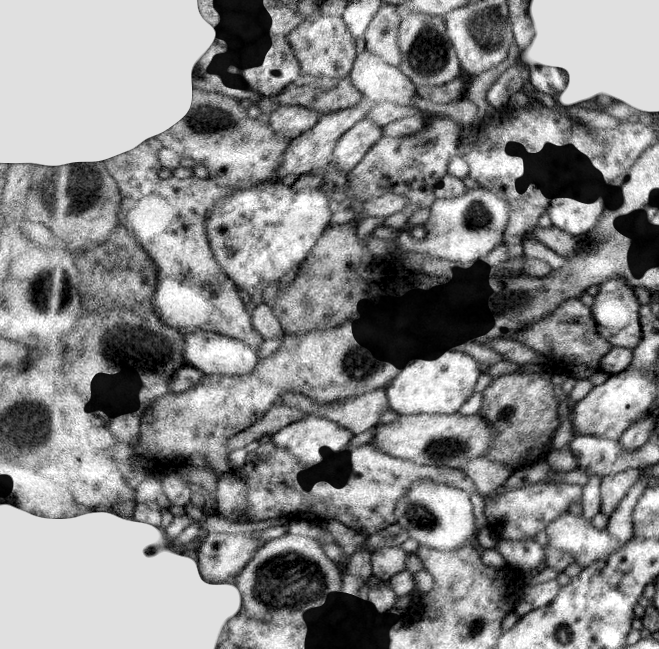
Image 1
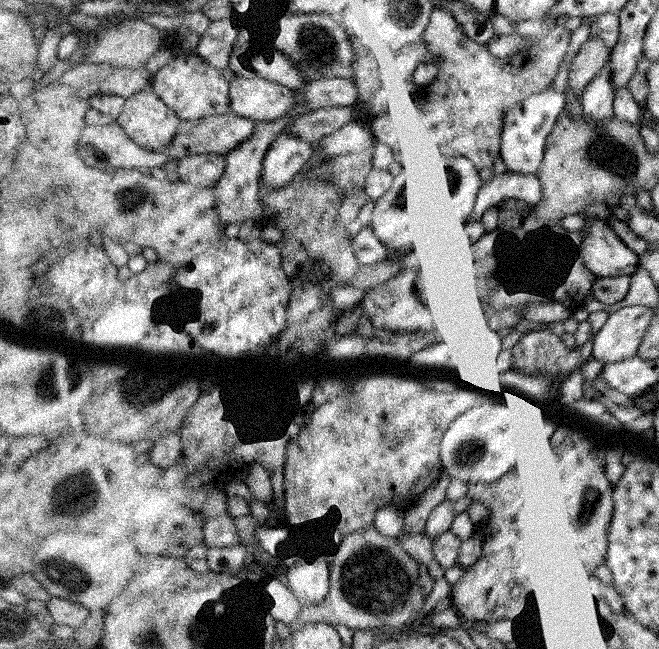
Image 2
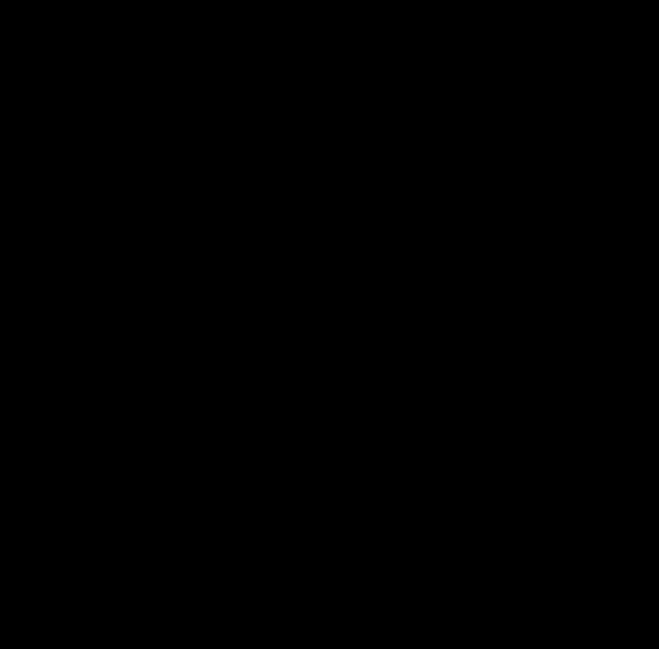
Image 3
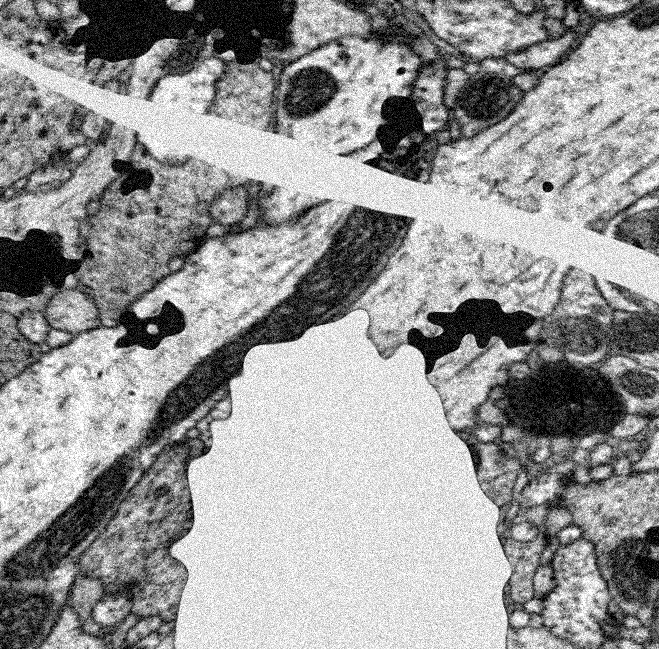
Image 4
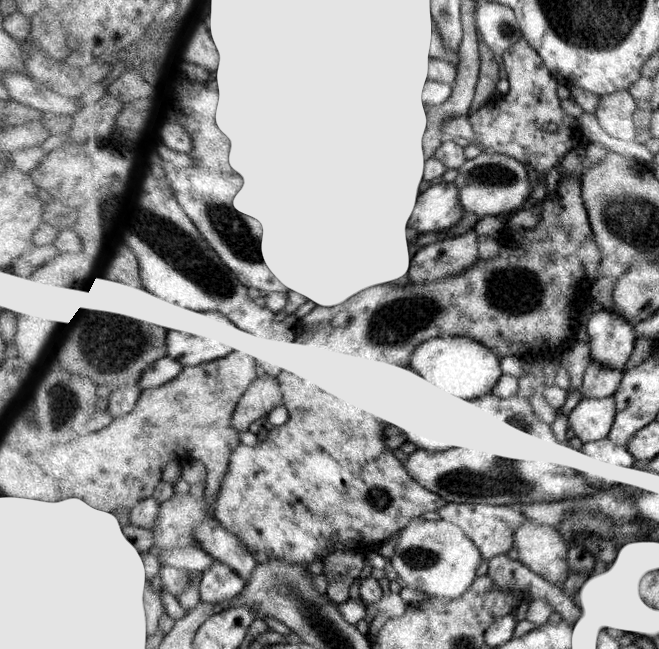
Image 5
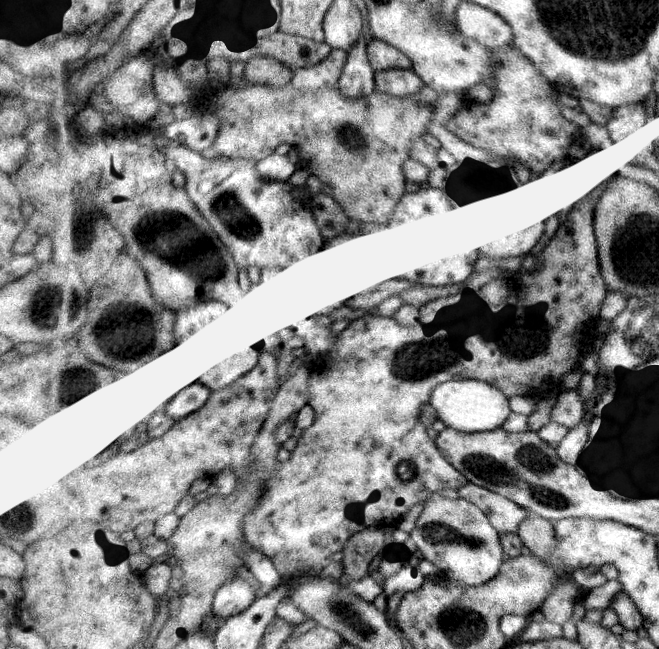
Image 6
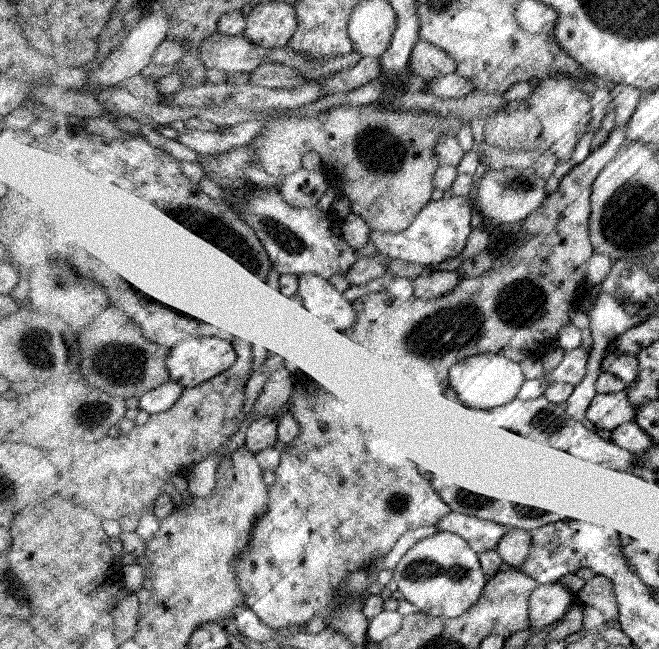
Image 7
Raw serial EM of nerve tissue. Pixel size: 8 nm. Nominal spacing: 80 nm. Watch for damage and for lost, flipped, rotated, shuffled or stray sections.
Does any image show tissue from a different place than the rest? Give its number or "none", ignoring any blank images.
4

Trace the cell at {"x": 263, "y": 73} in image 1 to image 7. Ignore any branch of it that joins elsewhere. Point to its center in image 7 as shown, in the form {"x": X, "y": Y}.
{"x": 271, "y": 24}

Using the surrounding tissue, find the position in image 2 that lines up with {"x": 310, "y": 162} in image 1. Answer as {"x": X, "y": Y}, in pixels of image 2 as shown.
{"x": 242, "y": 206}

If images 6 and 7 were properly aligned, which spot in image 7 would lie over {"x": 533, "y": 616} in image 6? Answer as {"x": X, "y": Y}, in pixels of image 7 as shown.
{"x": 513, "y": 631}

